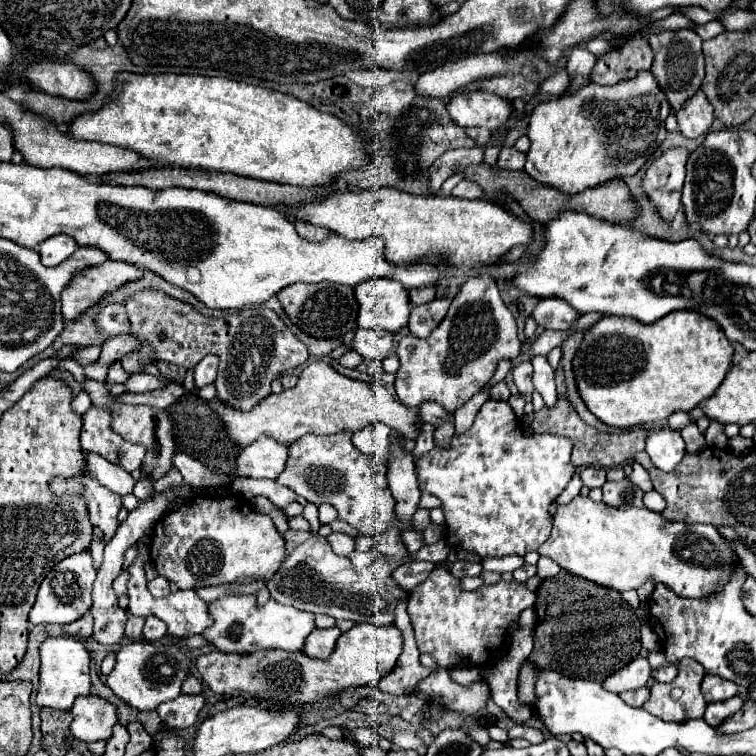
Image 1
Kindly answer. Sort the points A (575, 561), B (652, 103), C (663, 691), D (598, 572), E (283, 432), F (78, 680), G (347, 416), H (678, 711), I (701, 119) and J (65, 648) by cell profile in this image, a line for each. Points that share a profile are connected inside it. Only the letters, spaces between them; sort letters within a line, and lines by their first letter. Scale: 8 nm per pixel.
A D
B
C H
E G
F J
I

